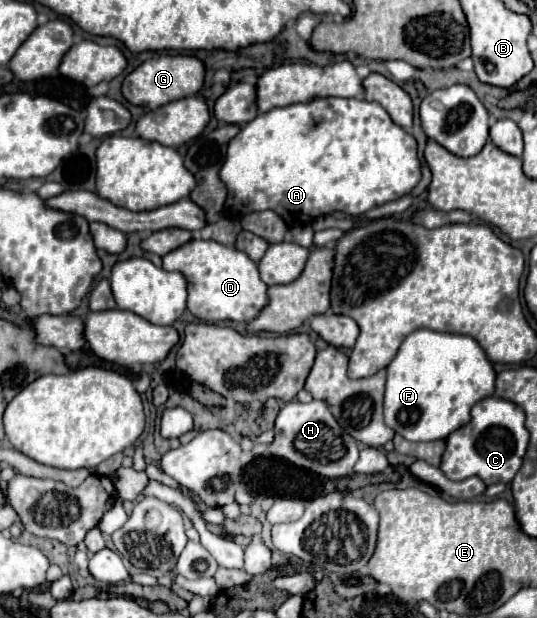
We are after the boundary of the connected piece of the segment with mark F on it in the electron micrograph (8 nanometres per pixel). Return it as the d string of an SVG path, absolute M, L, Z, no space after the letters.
M418 329L410 333L400 345L396 357L388 365L388 381L386 381L386 397L384 397L384 421L390 429L402 435L408 441L438 441L446 439L452 431L460 429L470 421L470 409L494 395L496 371L486 357L484 349L478 345L474 337L454 335L454 333L438 333L430 329Z

